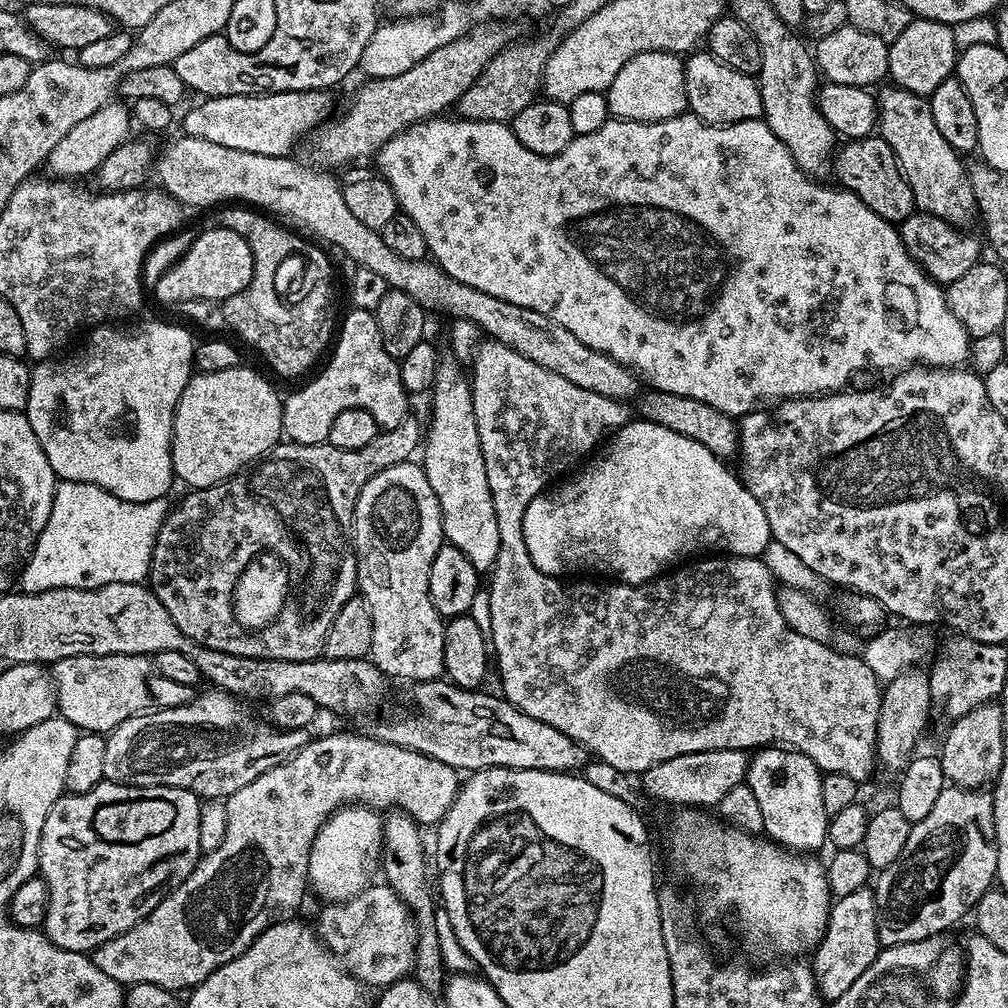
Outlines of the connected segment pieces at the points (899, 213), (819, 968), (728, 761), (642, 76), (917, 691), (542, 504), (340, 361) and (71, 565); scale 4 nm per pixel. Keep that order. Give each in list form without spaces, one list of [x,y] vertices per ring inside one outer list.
[[[879,134],[865,136],[862,140],[848,140],[841,143],[834,153],[834,176],[837,176],[839,187],[856,193],[882,218],[892,224],[900,225],[912,213],[917,211],[914,194],[894,158],[894,150]]]
[[[865,886],[837,899],[828,910],[828,925],[823,938],[811,953],[812,973],[816,976],[816,990],[825,1001],[842,998],[858,978],[862,978],[866,966],[874,962],[882,945],[876,925],[876,893]]]
[[[727,748],[726,750],[702,750],[701,752],[695,752],[694,754],[678,754],[678,758],[666,758],[666,762],[658,762],[658,766],[650,766],[650,770],[646,770],[642,774],[642,792],[645,797],[654,796],[658,800],[662,800],[668,804],[688,804],[684,806],[695,806],[700,810],[711,809],[713,806],[718,806],[722,802],[722,798],[726,798],[726,793],[730,790],[734,790],[734,786],[745,783],[748,775],[748,761],[750,759],[749,753],[743,748]]]
[[[647,52],[638,54],[618,70],[618,78],[609,86],[608,111],[613,117],[634,122],[658,122],[666,118],[685,115],[688,99],[686,98],[686,82],[684,81],[684,60],[674,52]]]
[[[905,670],[888,682],[880,698],[880,713],[876,727],[876,759],[881,769],[889,768],[893,774],[899,773],[917,751],[916,743],[928,724],[928,711],[934,708],[928,672],[914,671],[916,670]]]
[[[631,419],[621,428],[615,429],[614,435],[605,439],[599,445],[598,451],[583,461],[582,466],[577,467],[571,475],[561,479],[555,486],[539,492],[534,498],[534,502],[530,502],[530,506],[526,506],[524,541],[526,550],[530,554],[530,562],[534,562],[534,566],[538,566],[538,570],[542,570],[542,574],[557,578],[592,578],[595,577],[592,575],[597,572],[600,575],[597,577],[600,578],[615,578],[625,584],[645,584],[647,580],[654,580],[656,577],[664,575],[665,572],[675,569],[681,562],[687,561],[697,554],[711,553],[708,552],[711,548],[716,554],[760,558],[766,550],[767,544],[773,541],[770,522],[766,522],[766,510],[762,510],[762,506],[758,506],[758,498],[754,498],[754,494],[750,494],[744,481],[733,469],[731,472],[728,467],[729,465],[719,456],[710,454],[710,450],[706,450],[706,446],[702,446],[682,434],[674,434],[674,430],[666,430],[666,426],[658,426],[649,420]]]
[[[352,308],[344,316],[340,324],[340,337],[335,337],[334,347],[327,357],[328,365],[309,382],[305,388],[283,397],[284,402],[284,436],[294,444],[323,444],[330,434],[330,425],[334,418],[342,414],[342,410],[366,410],[366,414],[374,414],[374,422],[378,422],[381,430],[398,426],[410,414],[408,400],[410,393],[402,386],[400,365],[390,354],[386,354],[386,346],[382,346],[382,334],[378,330],[375,311],[367,308]]]
[[[60,480],[50,518],[19,573],[19,591],[35,593],[55,588],[98,588],[107,583],[141,583],[149,575],[154,542],[170,511],[168,503],[167,499],[126,502],[93,484]]]

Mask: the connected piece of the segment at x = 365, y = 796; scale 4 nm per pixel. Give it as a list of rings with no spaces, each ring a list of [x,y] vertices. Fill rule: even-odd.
[[[332,732],[329,736],[318,737],[317,740],[316,737],[309,739],[308,743],[302,745],[283,764],[266,770],[266,774],[254,778],[254,782],[250,782],[250,786],[242,786],[242,790],[238,790],[234,795],[227,797],[226,832],[218,848],[213,852],[203,853],[200,860],[194,866],[194,870],[177,888],[173,888],[169,892],[165,900],[158,902],[158,906],[154,906],[154,910],[149,916],[145,916],[143,920],[136,923],[130,930],[126,930],[114,938],[110,938],[110,942],[98,946],[90,953],[90,959],[94,962],[94,966],[98,966],[98,970],[102,970],[102,974],[106,974],[106,978],[114,978],[119,984],[125,986],[157,984],[169,990],[181,990],[180,988],[191,990],[197,984],[201,984],[206,978],[210,978],[210,974],[214,974],[214,970],[218,970],[226,962],[238,958],[238,954],[246,951],[272,924],[293,919],[299,913],[296,911],[299,910],[300,903],[304,900],[304,888],[306,892],[308,858],[312,849],[312,843],[318,834],[318,830],[329,816],[333,816],[337,810],[349,804],[363,804],[373,810],[388,810],[393,808],[413,816],[416,819],[416,823],[421,826],[427,826],[427,824],[435,826],[440,823],[440,820],[446,814],[446,810],[450,810],[454,798],[460,793],[461,783],[461,773],[457,769],[446,766],[446,762],[438,762],[438,758],[430,758],[426,754],[418,754],[414,750],[406,750],[402,746],[394,746],[390,742],[382,742],[371,734],[355,736],[352,732]]]

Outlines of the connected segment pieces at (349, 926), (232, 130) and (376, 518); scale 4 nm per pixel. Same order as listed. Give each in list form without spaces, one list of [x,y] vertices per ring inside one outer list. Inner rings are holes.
[[[383,882],[373,883],[358,893],[352,900],[337,900],[323,905],[320,921],[314,924],[314,931],[324,943],[324,947],[354,978],[363,980],[365,985],[376,990],[383,990],[395,980],[403,980],[413,971],[416,962],[416,923],[412,914],[404,905],[404,900],[398,898],[393,888]]]
[[[315,88],[301,92],[259,92],[256,96],[246,94],[209,96],[201,99],[199,101],[201,104],[194,105],[185,114],[182,132],[185,136],[206,138],[206,142],[215,142],[218,146],[230,146],[230,150],[246,150],[246,154],[287,156],[293,151],[291,148],[296,143],[299,145],[305,137],[315,133],[333,115],[332,94],[323,88]]]
[[[409,462],[374,474],[374,478],[362,486],[362,494],[358,494],[351,531],[356,549],[356,586],[372,619],[372,663],[388,678],[397,676],[407,682],[441,679],[444,676],[445,621],[438,610],[434,610],[434,602],[430,602],[428,579],[430,562],[434,562],[434,554],[438,554],[442,543],[442,529],[438,498],[434,490],[430,490],[423,467]]]

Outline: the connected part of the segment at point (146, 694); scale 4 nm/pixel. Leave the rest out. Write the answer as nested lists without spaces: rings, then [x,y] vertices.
[[[76,656],[63,657],[50,668],[52,687],[56,690],[56,707],[81,733],[113,732],[122,722],[141,712],[182,706],[192,699],[192,688],[173,682],[156,669],[147,656]]]

